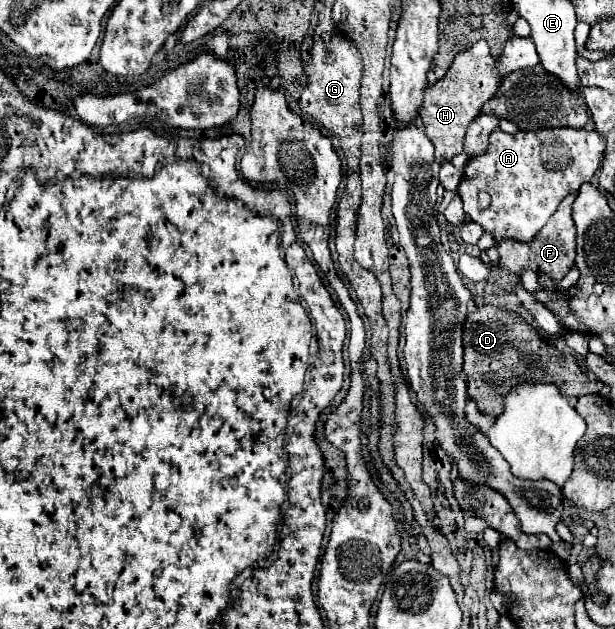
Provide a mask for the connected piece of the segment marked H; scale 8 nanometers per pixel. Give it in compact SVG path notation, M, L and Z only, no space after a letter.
M480 39L466 53L456 55L448 73L424 91L424 103L420 107L420 119L424 123L426 135L436 147L436 161L450 161L454 155L462 153L462 143L470 121L480 113L480 107L496 93L500 85L500 73L494 69L494 57L488 51L488 43Z

